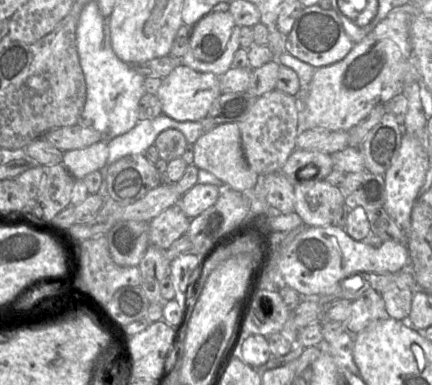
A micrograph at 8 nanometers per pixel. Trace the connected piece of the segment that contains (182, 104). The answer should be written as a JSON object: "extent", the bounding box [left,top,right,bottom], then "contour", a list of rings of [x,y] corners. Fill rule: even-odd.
{"extent":[157,63,221,121],"contour":[[[178,63],[171,73],[162,79],[157,96],[161,102],[163,114],[177,121],[200,121],[207,116],[221,93],[217,75],[198,72]]]}

